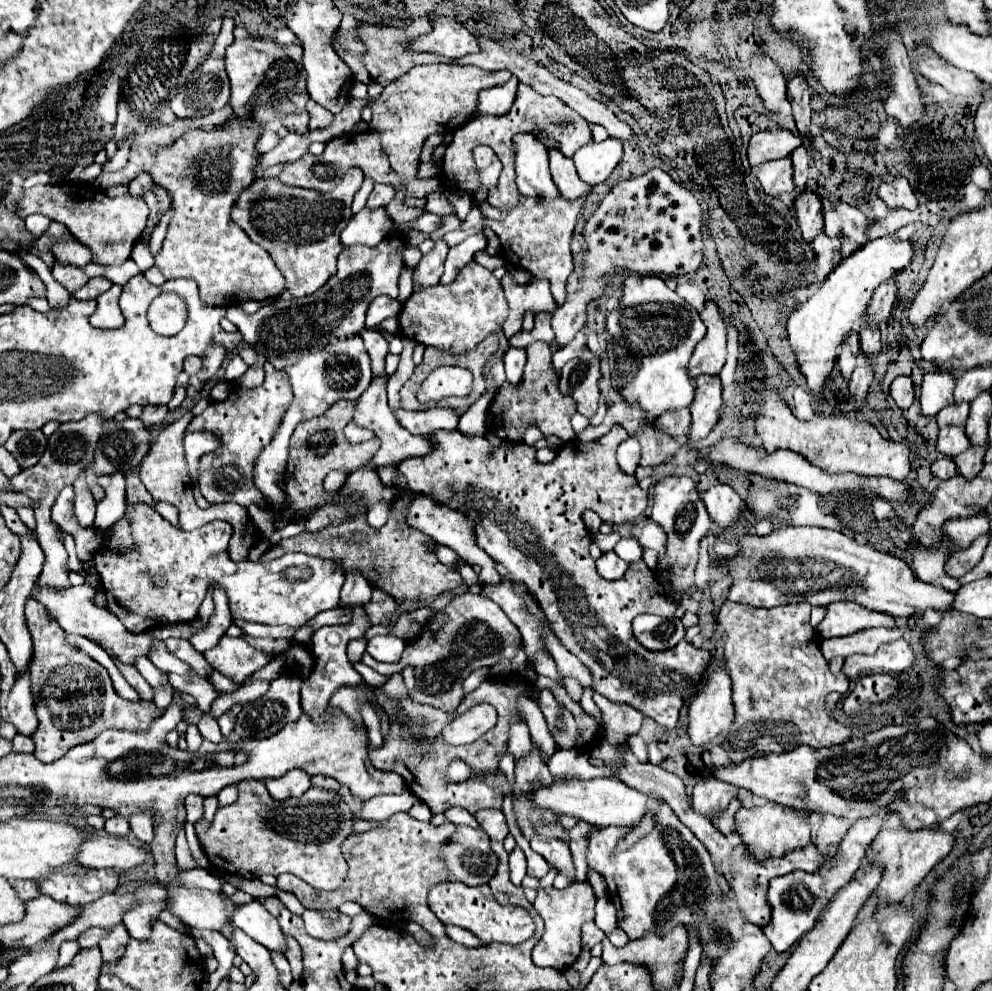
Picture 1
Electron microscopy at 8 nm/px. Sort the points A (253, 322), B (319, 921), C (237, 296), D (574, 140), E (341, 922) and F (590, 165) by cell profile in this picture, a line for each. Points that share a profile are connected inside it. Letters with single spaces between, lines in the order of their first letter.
A
B E
C
D
F

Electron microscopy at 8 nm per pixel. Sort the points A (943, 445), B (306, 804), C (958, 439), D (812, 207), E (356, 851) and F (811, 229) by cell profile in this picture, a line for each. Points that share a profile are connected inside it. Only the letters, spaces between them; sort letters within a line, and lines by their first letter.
A C
B
D F
E

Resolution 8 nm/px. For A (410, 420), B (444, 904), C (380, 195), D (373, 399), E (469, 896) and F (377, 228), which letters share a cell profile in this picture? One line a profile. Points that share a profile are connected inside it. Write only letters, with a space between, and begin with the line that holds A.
A
B E
C
D
F

